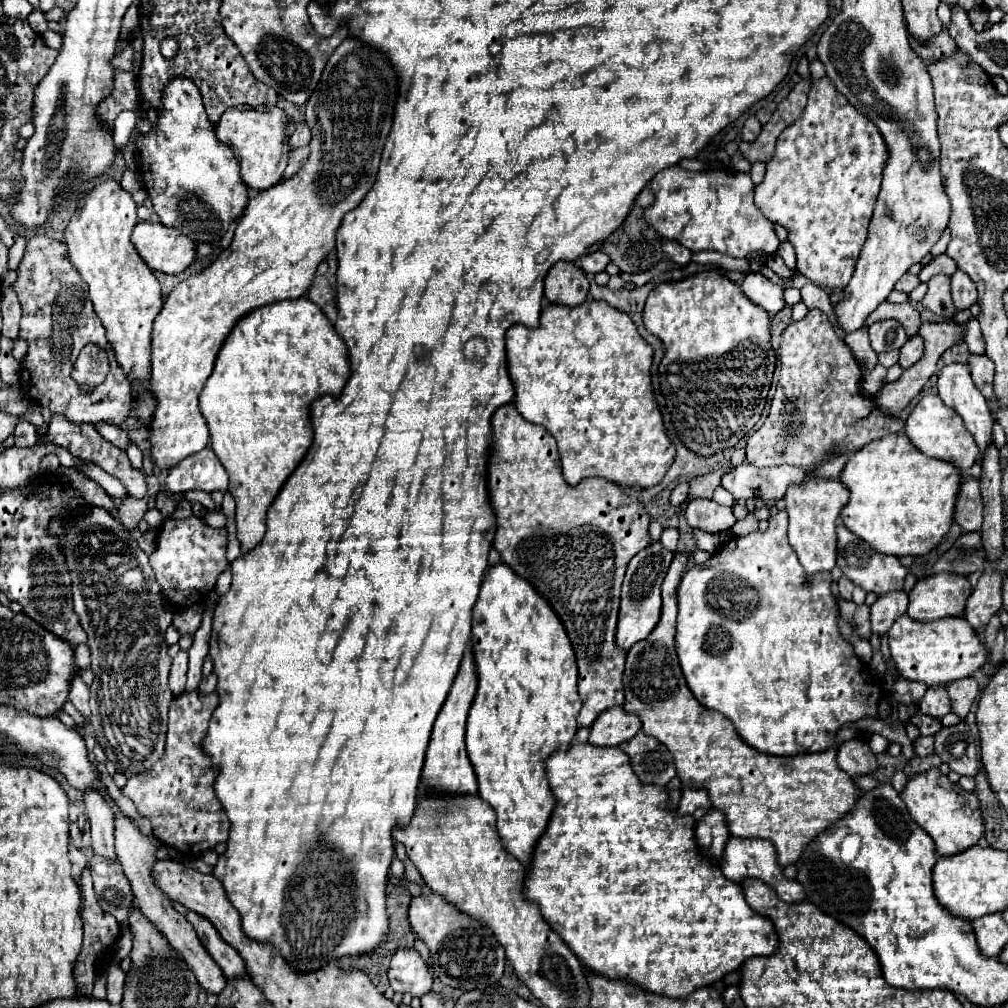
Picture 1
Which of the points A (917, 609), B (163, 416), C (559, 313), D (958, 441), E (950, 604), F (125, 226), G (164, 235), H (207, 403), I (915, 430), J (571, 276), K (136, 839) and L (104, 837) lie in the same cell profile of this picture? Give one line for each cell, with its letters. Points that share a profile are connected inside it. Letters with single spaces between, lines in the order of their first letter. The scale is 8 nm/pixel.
A E
B
C
D I
F
G
H
J
K
L

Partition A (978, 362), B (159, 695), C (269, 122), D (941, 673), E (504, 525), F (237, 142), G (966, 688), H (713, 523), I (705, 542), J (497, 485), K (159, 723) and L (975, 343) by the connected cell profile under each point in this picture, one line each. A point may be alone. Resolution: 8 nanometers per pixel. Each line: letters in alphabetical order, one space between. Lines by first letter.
A
B K
C F
D
E J
G
H
I
L

